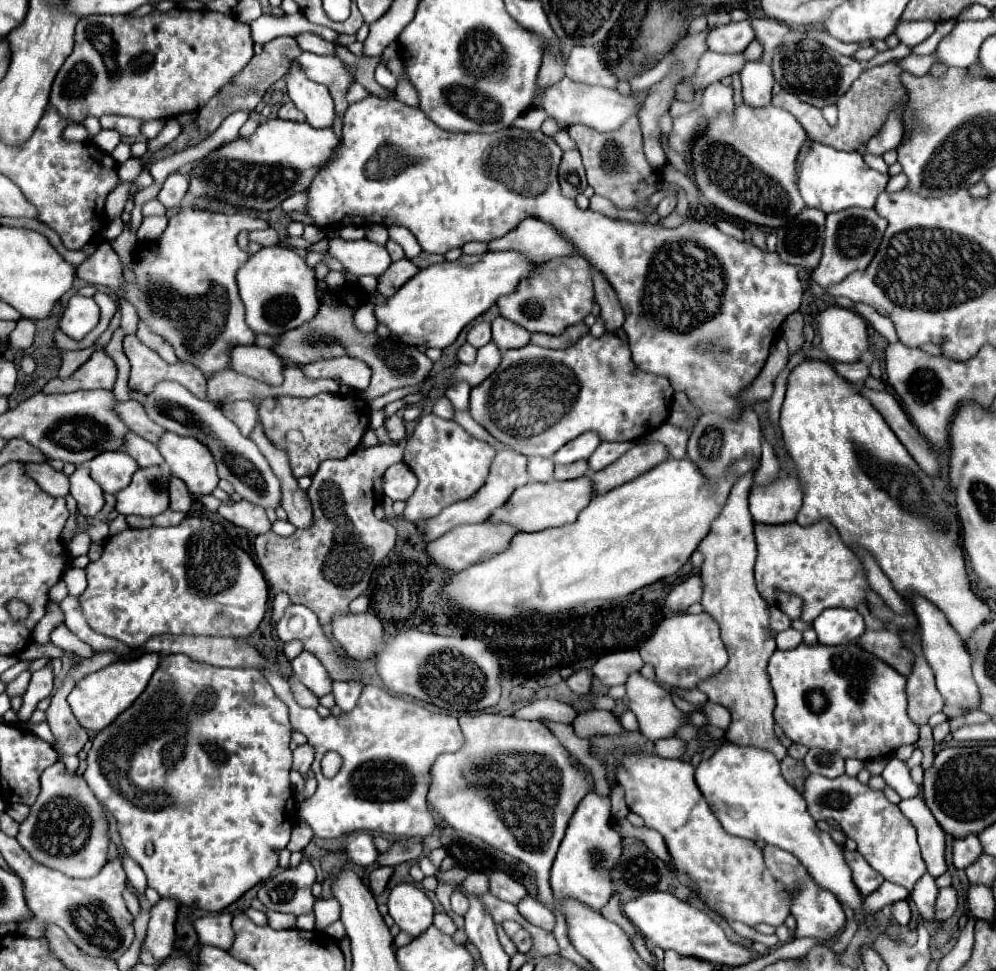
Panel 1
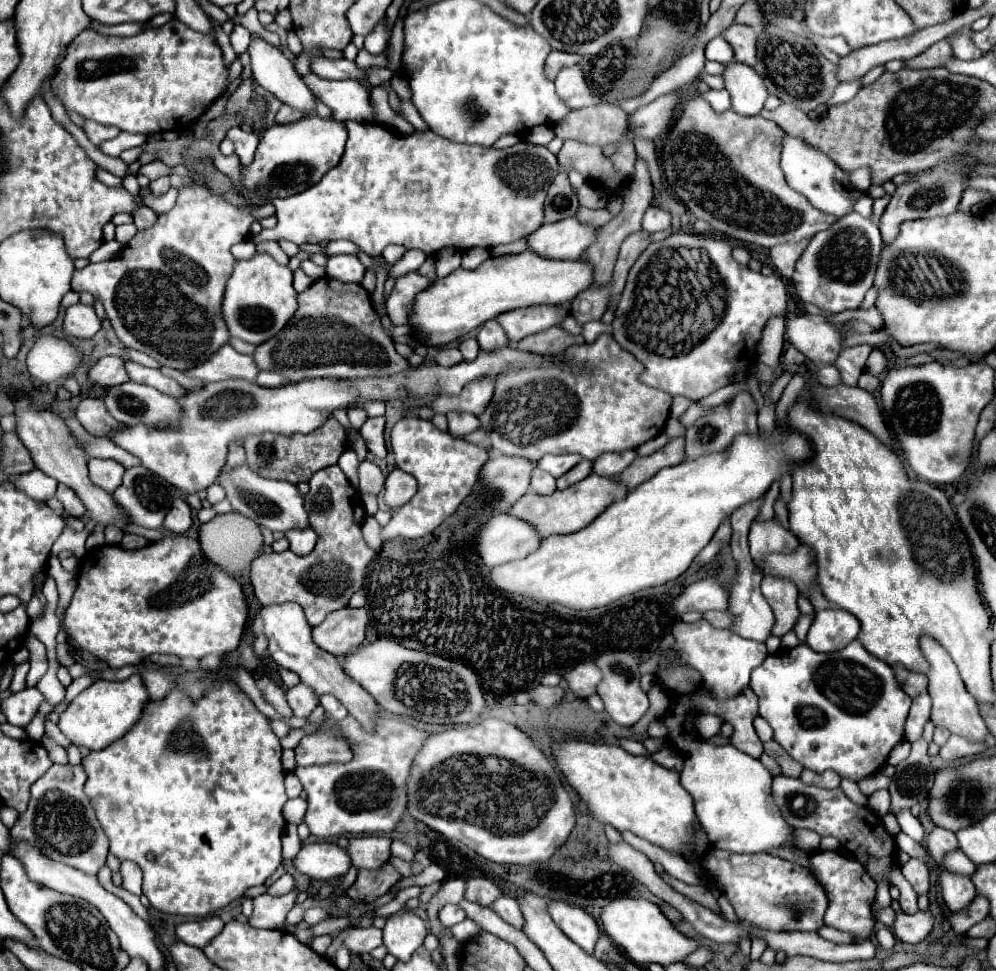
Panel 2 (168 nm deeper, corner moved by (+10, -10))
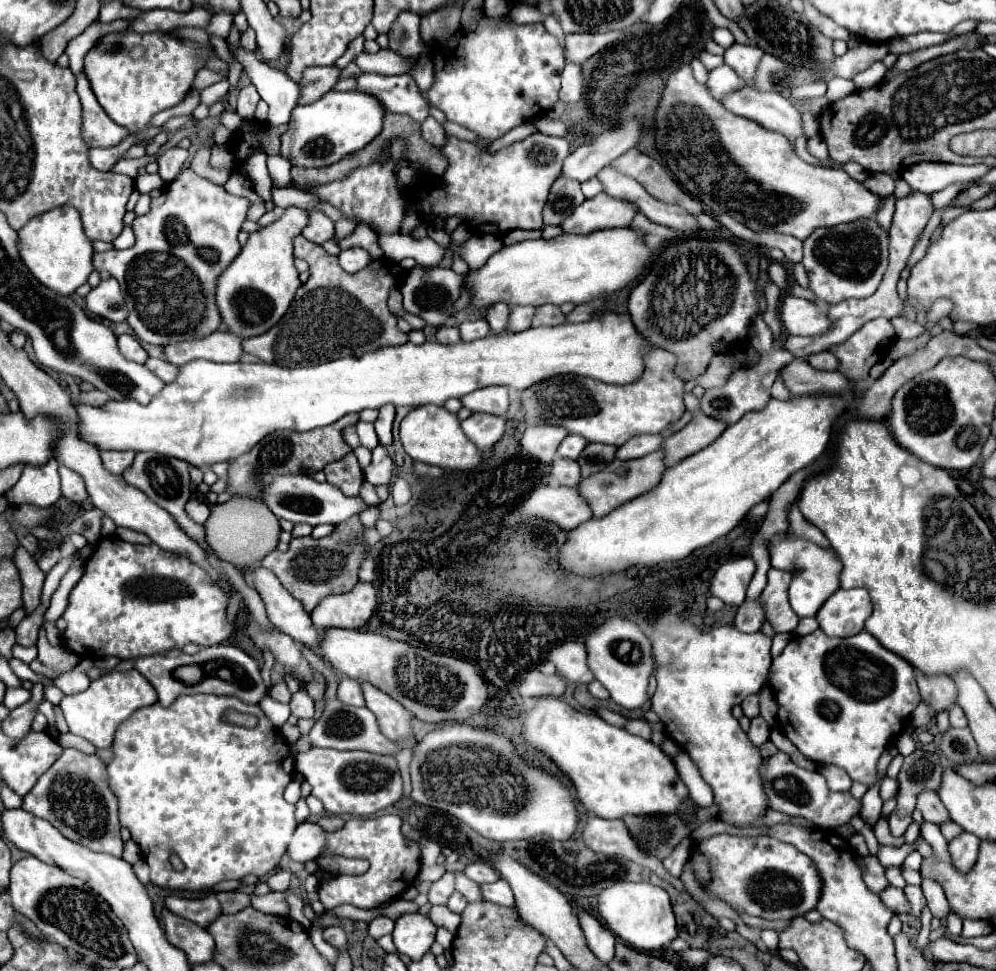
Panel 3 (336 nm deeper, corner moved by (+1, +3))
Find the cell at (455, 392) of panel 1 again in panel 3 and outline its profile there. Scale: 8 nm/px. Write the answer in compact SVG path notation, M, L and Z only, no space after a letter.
M474 412L462 422L462 430L480 450L488 450L502 438L504 424L506 420L502 416Z

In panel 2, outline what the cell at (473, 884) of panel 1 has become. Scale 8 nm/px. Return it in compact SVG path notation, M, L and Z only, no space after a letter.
M449 879L443 881L441 889L431 897L429 907L427 907L427 917L429 917L430 932L441 939L443 935L443 926L439 922L439 911L447 905L447 903L459 903L463 899L465 893L465 881L463 879Z

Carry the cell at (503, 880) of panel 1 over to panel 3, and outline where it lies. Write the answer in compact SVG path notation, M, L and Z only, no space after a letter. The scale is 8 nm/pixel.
M484 862L468 864L468 868L464 870L464 874L468 874L468 878L470 878L470 880L474 880L476 884L496 882L496 880L500 878L500 874L498 874L490 864L484 864Z

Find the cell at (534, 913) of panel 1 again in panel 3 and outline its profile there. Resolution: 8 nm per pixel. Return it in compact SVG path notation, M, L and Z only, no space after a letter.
M498 880L494 884L484 884L482 894L484 894L486 902L498 904L498 906L508 906L508 908L516 906L514 904L514 894L512 894L508 882L504 882L504 880Z

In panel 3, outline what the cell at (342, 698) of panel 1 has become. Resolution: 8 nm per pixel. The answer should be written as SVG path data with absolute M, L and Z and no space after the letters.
M342 678L340 684L338 684L338 692L336 692L336 698L342 702L342 704L350 704L350 706L364 706L364 698L362 698L362 690L360 690L360 684L356 680L350 680L350 678Z

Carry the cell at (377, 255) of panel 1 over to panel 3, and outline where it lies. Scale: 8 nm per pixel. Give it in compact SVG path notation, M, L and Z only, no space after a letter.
M348 248L348 250L342 250L340 256L340 266L346 270L346 272L358 272L362 268L366 268L370 262L372 262L372 256L364 250L364 248Z

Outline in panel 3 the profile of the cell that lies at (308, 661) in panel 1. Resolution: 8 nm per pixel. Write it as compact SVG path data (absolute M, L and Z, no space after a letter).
M304 686L292 696L290 708L296 718L312 718L314 716L314 700L310 698L310 694L306 692Z

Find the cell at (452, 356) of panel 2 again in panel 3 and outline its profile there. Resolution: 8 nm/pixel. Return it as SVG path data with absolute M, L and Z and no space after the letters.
M442 326L442 328L438 330L436 338L438 338L438 342L440 342L440 344L452 346L452 344L460 342L460 332L458 332L458 328L446 328L446 326Z

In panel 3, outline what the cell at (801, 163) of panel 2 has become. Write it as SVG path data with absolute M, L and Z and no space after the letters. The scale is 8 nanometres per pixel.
M746 86L736 94L728 94L722 104L726 110L756 120L764 128L780 132L786 138L798 140L800 136L806 136L802 126L802 114L788 98L778 92L758 92L752 86Z

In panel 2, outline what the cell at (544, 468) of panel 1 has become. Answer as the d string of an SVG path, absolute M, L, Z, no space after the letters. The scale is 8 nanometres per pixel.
M539 467L533 471L533 475L531 475L531 489L537 493L537 495L553 495L555 491L557 491L557 487L555 487L555 477L553 475L549 475L549 473L545 473L545 471L541 471Z

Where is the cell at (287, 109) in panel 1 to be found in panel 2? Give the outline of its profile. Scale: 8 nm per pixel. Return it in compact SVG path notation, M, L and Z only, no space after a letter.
M283 105L283 107L279 109L279 113L275 115L275 123L295 123L295 121L299 121L301 117L303 117L303 111L293 109L291 105Z

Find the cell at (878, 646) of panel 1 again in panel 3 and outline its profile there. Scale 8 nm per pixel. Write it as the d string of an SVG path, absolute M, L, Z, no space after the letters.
M922 672L916 674L918 688L922 694L922 700L928 702L936 712L948 710L954 706L956 700L956 686L950 676L938 674L938 676L926 676Z

